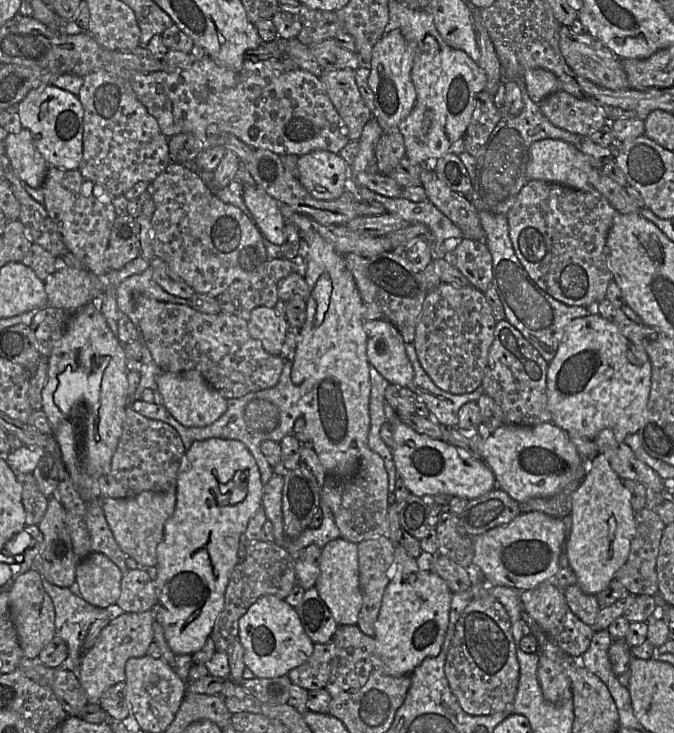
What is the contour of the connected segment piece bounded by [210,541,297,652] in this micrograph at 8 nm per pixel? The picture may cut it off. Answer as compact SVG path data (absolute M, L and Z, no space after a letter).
M257 541L247 547L245 559L238 562L230 575L223 610L217 617L210 635L216 651L225 652L239 637L239 619L258 598L272 594L284 599L289 595L297 584L295 563L296 560L288 551L274 542Z

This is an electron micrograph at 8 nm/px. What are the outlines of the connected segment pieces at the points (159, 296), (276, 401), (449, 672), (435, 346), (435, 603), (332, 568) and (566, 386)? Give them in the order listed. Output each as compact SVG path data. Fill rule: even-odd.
M150 269L141 274L128 277L116 287L116 301L118 310L126 314L139 331L137 319L136 297L151 296L162 302L182 304L191 307L191 300L176 297L167 293L153 279Z
M283 351L281 356L285 363L278 383L268 389L252 392L240 398L227 399L227 410L214 423L206 427L186 427L177 421L163 404L148 403L141 399L132 403L131 408L142 416L159 420L171 425L180 435L184 447L188 450L194 441L209 438L238 440L244 443L259 467L261 482L267 484L274 474L273 468L261 451L261 443L265 440L280 442L286 435L293 434L295 421L304 415L304 407L308 396L304 393L310 390L310 381L304 380L296 385L291 379L291 369L294 351Z
M494 596L475 599L465 608L447 652L445 676L466 713L483 716L503 712L514 701L519 682L516 648L509 615Z
M441 282L435 290L428 292L413 343L421 366L437 387L452 394L466 394L481 386L489 349L495 338L496 324L485 294L474 286L461 287Z
M397 502L388 507L387 536L394 544L394 568L374 623L373 636L385 669L392 676L410 675L426 657L439 654L448 628L453 594L439 575L431 570L421 569L416 558L410 556L400 545L400 509L401 503Z
M340 537L328 542L322 548L320 575L314 586L338 625L355 625L362 605L357 544Z
M589 314L584 317L573 319L565 328L563 338L559 344L557 353L552 361L549 362L547 373L547 403L555 425L564 431L576 431L578 434L593 440L600 431L609 429L614 433L618 442L624 442L627 435L637 433L643 424L644 414L649 399L651 389L651 362L647 353L637 348L628 340L609 320L603 318L600 314Z

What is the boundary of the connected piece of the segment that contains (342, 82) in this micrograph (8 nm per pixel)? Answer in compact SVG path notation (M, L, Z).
M351 68L323 70L319 79L338 112L350 141L358 141L365 124L372 117L356 84Z

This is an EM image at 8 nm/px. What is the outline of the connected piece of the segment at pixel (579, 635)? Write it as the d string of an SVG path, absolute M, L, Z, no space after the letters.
M553 580L544 582L534 589L520 594L522 611L530 616L546 633L552 642L572 657L580 657L587 651L593 637L593 630L584 624L569 608L562 589L553 584Z

